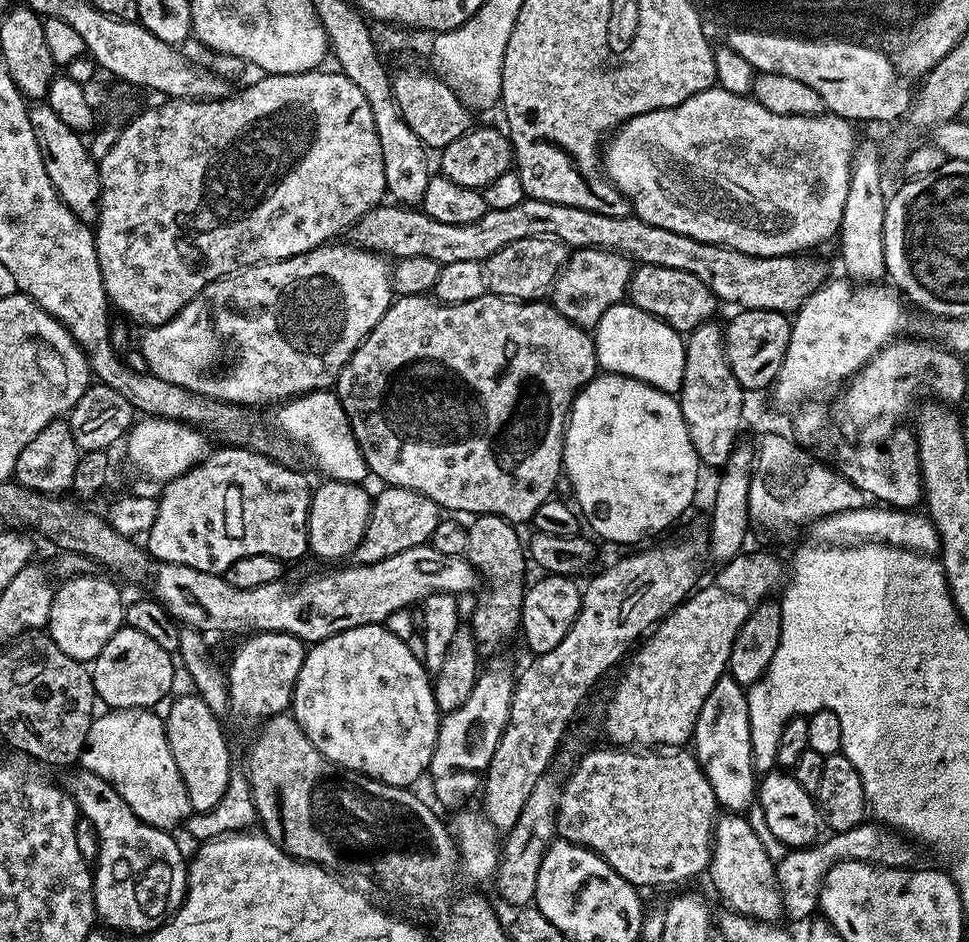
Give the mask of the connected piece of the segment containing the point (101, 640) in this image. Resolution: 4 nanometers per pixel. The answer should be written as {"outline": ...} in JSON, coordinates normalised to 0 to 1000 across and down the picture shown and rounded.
{"outline":[[[84,609],[67,615],[66,621],[57,625],[54,642],[52,643],[52,656],[47,668],[49,674],[63,688],[72,699],[84,703],[94,703],[101,694],[105,694],[105,686],[118,677],[118,673],[128,662],[128,648],[130,637],[124,634],[124,628],[111,616],[106,616],[100,609]]]}

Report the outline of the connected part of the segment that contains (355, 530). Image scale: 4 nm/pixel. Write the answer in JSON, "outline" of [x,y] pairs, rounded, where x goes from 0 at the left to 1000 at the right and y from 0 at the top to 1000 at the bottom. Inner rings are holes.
{"outline":[[[335,508],[331,518],[322,524],[318,547],[318,580],[321,589],[358,591],[372,579],[378,567],[380,547],[385,528],[375,522],[372,514],[358,514],[355,510]]]}

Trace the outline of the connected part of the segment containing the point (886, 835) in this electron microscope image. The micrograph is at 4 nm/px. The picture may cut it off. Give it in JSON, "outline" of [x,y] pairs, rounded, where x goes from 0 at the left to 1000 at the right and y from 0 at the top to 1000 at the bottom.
{"outline":[[[893,873],[872,883],[859,883],[856,889],[856,892],[847,891],[841,898],[817,900],[809,910],[800,914],[801,935],[805,942],[805,962],[810,973],[833,978],[839,971],[837,968],[843,967],[846,942],[850,938],[851,928],[869,913],[907,917],[910,921],[928,921],[942,916],[941,900],[936,896],[938,893],[915,875]]]}

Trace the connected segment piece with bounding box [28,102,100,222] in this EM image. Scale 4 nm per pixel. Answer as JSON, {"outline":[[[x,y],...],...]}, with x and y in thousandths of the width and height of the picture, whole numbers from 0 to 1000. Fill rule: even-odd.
{"outline":[[[37,108],[29,116],[31,134],[35,134],[35,148],[47,176],[47,189],[64,210],[67,219],[88,236],[98,235],[103,220],[103,176],[100,167],[86,153],[84,141],[72,138],[47,108]],[[92,161],[92,162],[91,162]]]}

